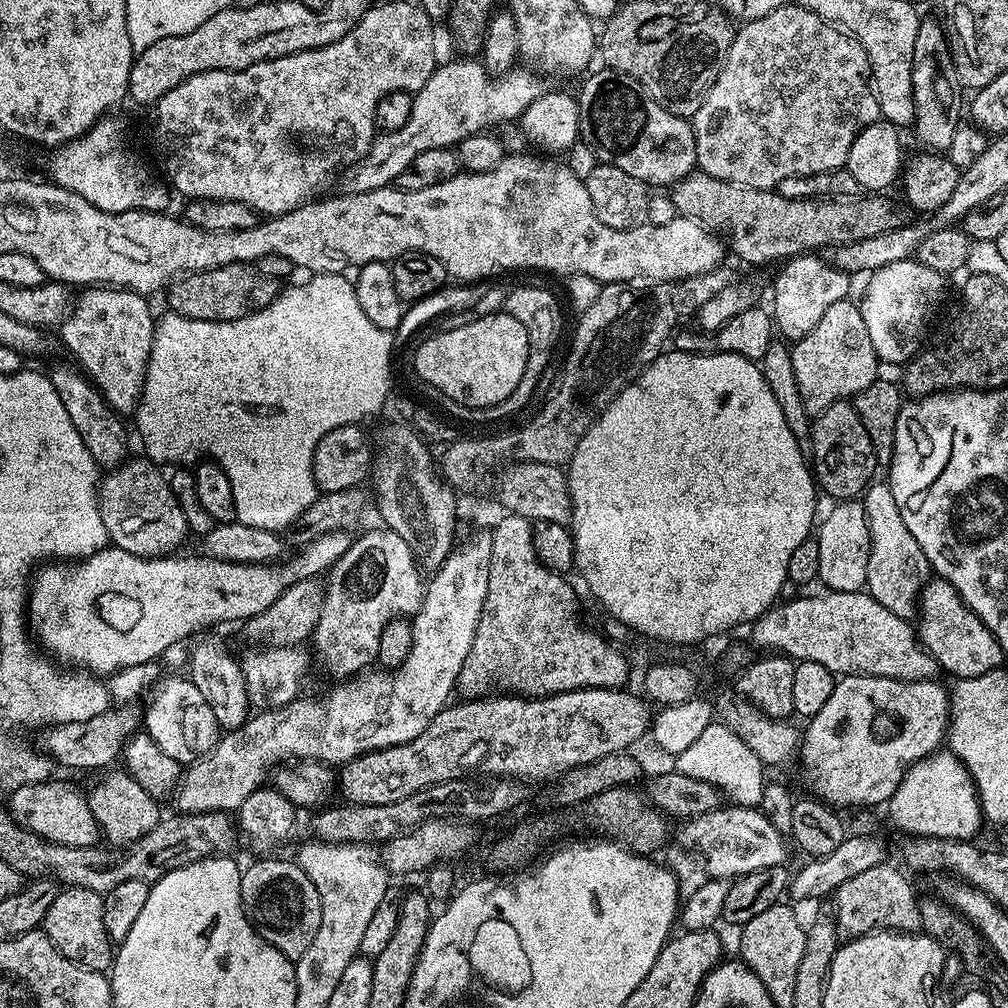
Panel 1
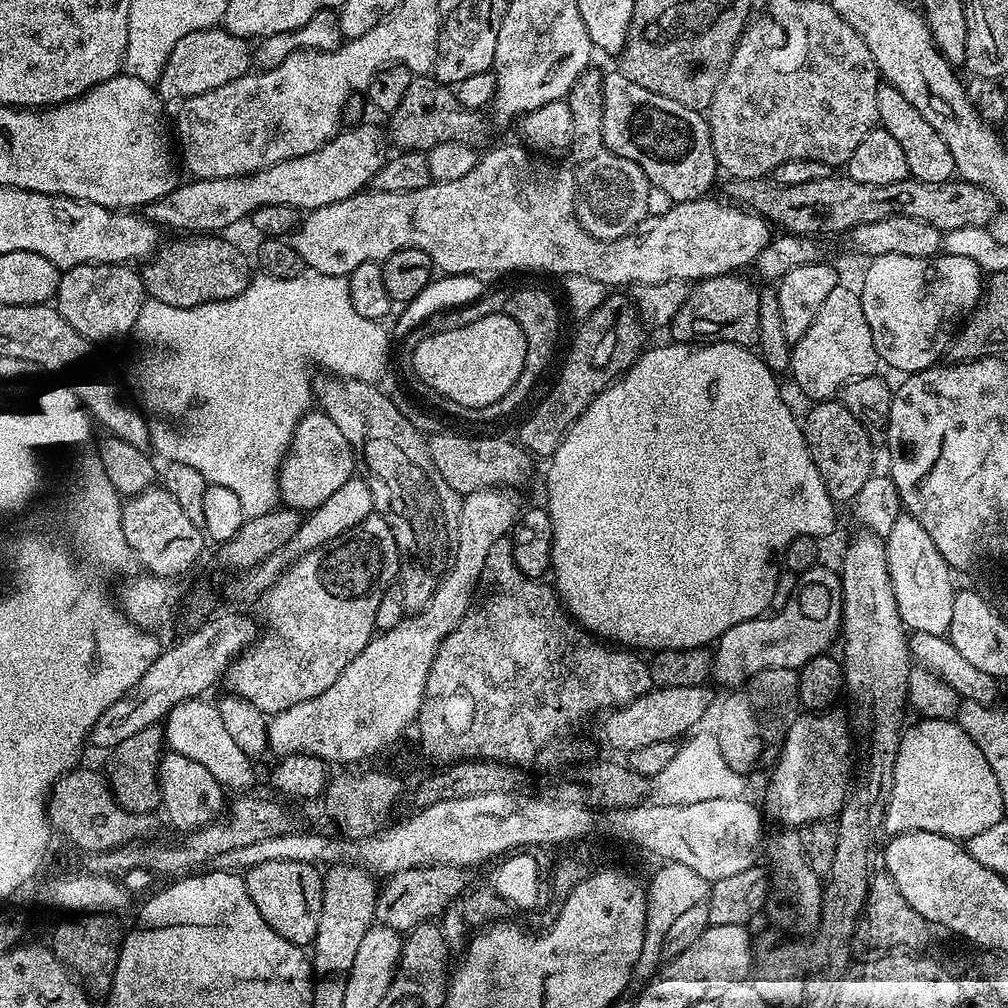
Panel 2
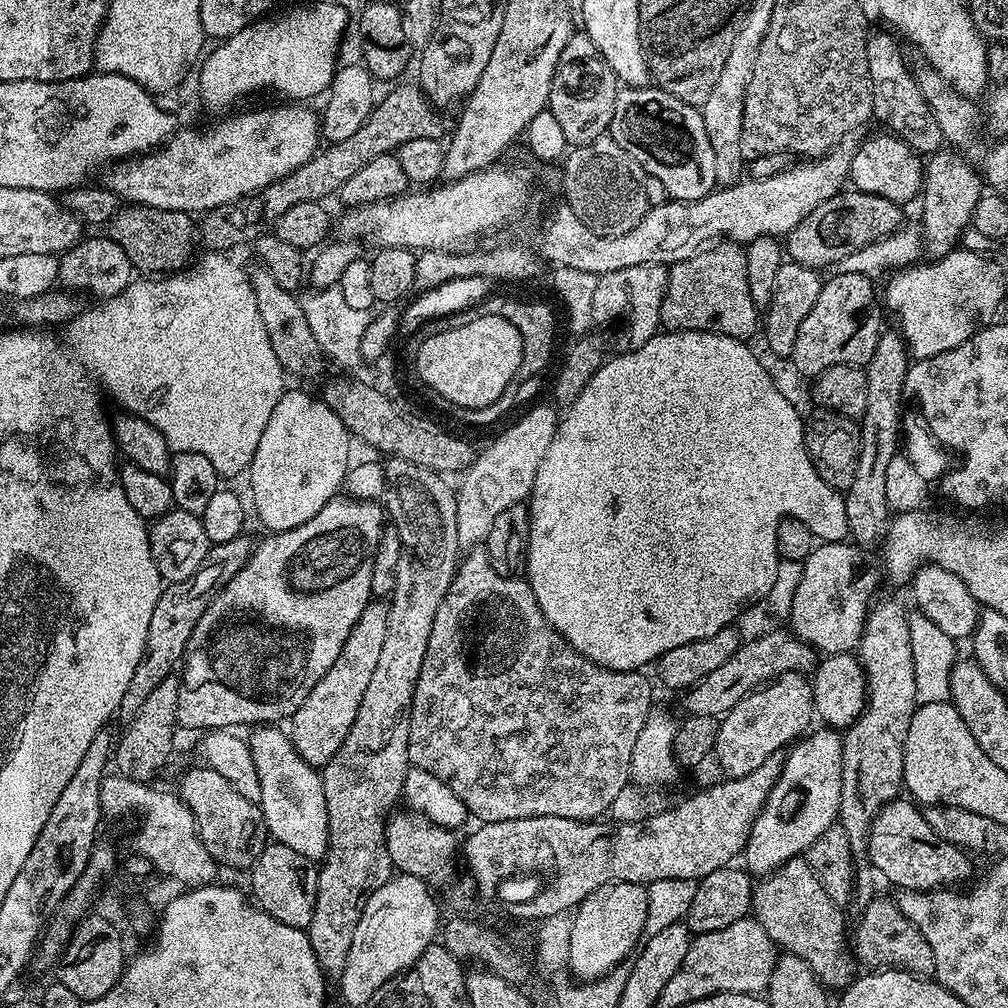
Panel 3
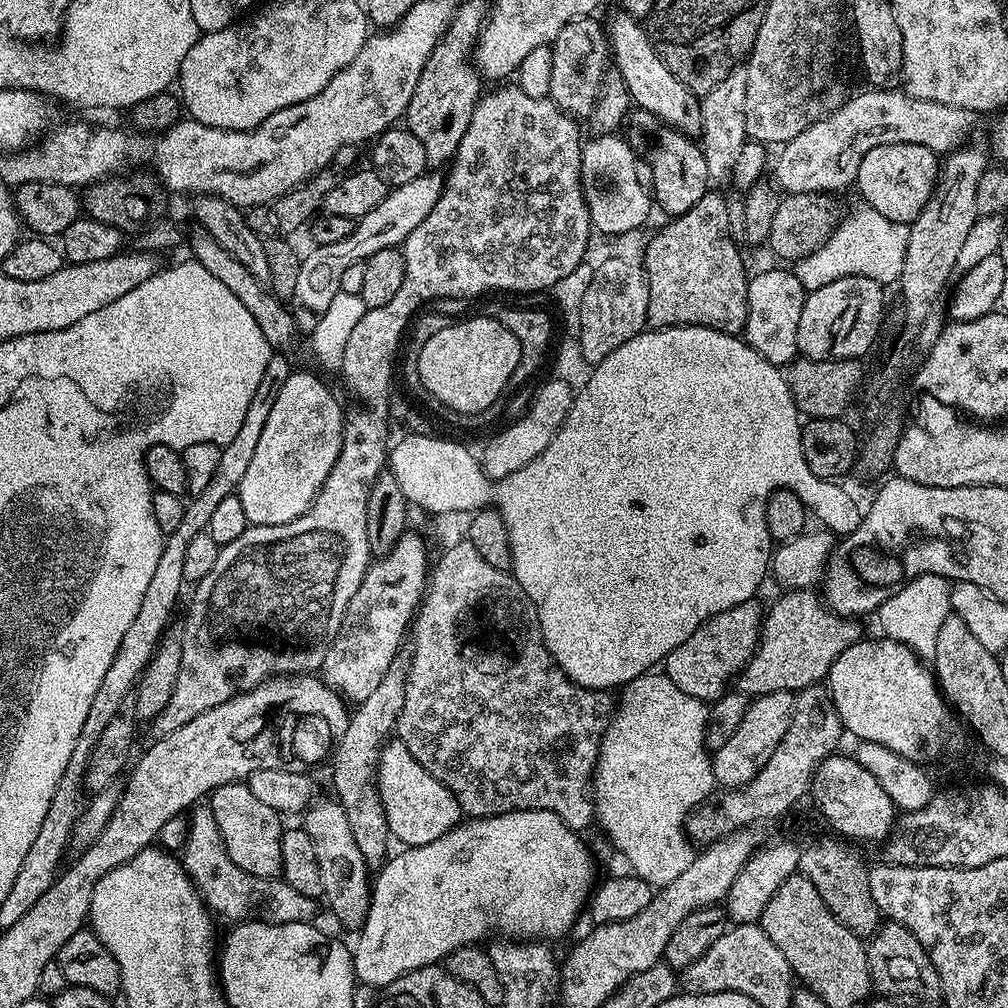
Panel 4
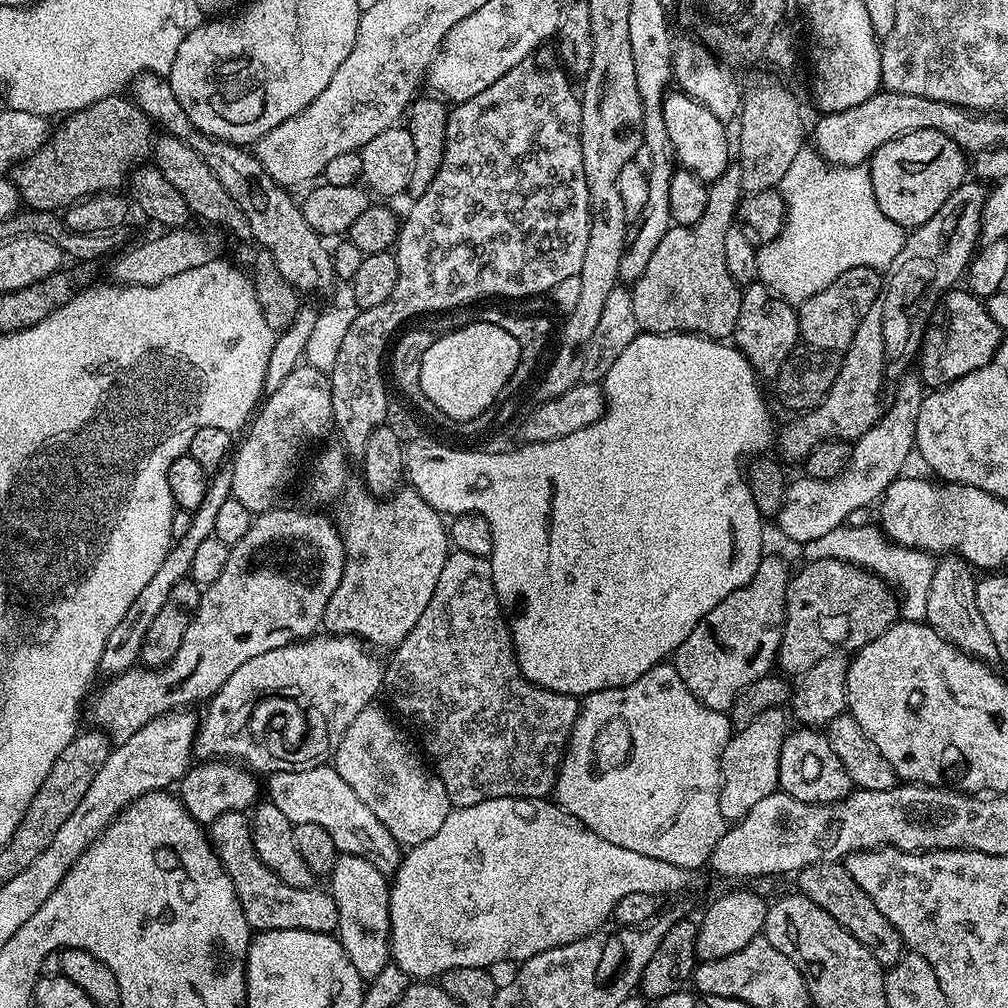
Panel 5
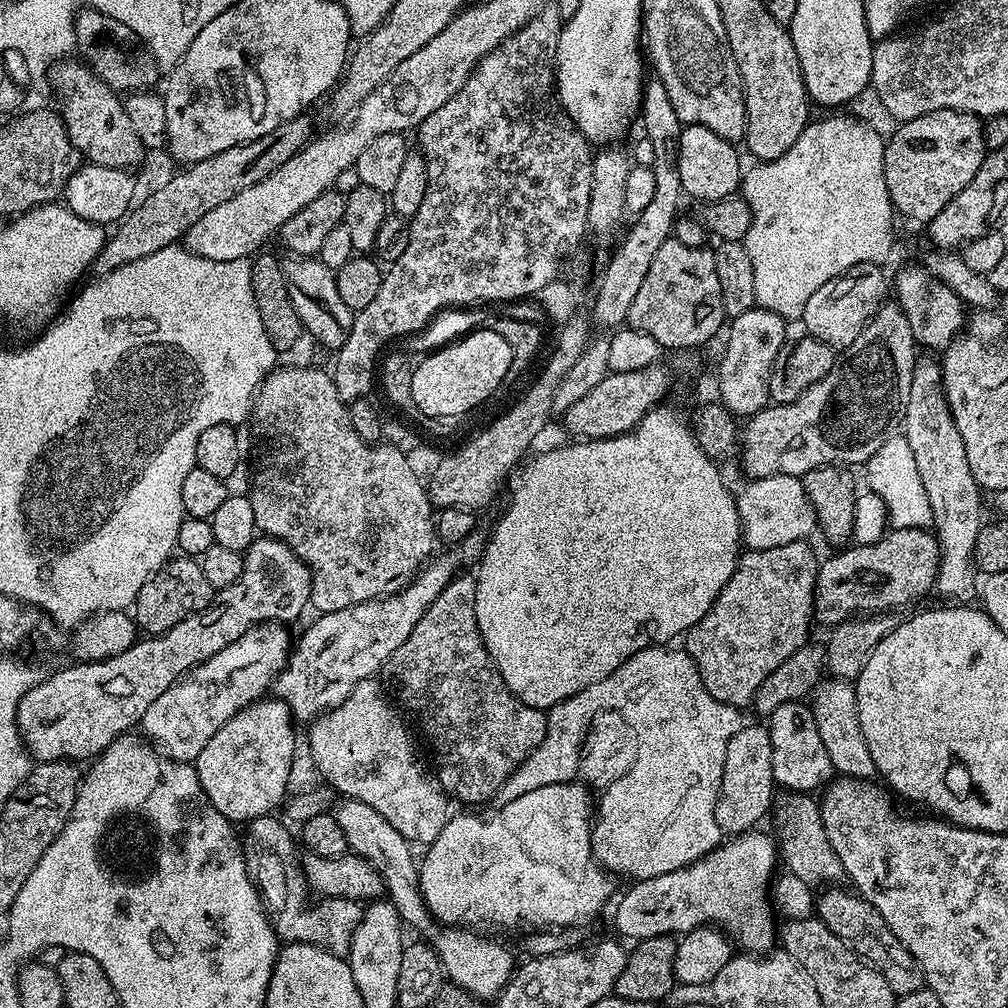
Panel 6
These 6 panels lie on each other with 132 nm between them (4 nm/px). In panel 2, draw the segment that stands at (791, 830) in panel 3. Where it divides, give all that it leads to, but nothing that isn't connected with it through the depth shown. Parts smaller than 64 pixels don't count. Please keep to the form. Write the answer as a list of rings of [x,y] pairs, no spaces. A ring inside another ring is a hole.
[[[832,714],[797,715],[788,728],[788,733],[784,735],[784,744],[780,747],[780,755],[776,757],[771,769],[772,777],[768,780],[768,789],[764,792],[764,804],[762,803],[763,815],[769,821],[772,819],[776,826],[799,830],[806,824],[831,821],[848,798],[850,777],[854,772],[852,736],[848,733],[848,724],[842,717],[828,715]]]

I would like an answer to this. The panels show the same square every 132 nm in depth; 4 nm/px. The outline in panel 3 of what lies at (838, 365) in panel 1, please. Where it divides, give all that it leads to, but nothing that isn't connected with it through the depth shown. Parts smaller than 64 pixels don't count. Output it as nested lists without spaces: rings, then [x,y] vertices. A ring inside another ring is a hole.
[[[837,271],[823,281],[818,294],[818,302],[806,314],[802,326],[798,326],[798,338],[794,338],[794,350],[790,357],[790,363],[807,378],[815,378],[822,375],[830,366],[842,366],[843,364],[854,364],[857,366],[867,365],[868,360],[874,354],[874,346],[878,346],[878,338],[882,331],[880,325],[881,305],[878,303],[878,292],[872,289],[874,280],[863,273],[850,273]]]

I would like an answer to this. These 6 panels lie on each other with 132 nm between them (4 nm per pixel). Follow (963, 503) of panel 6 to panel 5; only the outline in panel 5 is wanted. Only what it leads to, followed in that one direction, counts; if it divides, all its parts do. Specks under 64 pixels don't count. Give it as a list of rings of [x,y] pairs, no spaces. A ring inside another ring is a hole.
[[[955,554],[945,555],[934,570],[933,582],[926,597],[924,620],[940,636],[945,636],[955,648],[961,648],[967,656],[992,662],[997,659],[996,647],[994,638],[990,638],[990,629],[982,618],[982,610],[978,610],[977,579],[977,573],[966,561]]]

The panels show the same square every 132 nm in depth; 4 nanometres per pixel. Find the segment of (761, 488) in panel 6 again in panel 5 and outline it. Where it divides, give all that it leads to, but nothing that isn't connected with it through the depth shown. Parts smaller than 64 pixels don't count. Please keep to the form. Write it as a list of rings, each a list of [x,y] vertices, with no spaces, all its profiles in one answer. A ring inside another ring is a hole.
[[[905,375],[896,387],[884,417],[852,444],[850,462],[842,474],[825,480],[807,474],[801,475],[801,480],[793,479],[786,490],[784,505],[778,517],[781,530],[790,539],[797,540],[797,545],[803,546],[843,525],[854,510],[875,505],[892,483],[900,479],[908,455],[913,455],[918,410],[922,410],[925,395],[926,388],[919,375]]]

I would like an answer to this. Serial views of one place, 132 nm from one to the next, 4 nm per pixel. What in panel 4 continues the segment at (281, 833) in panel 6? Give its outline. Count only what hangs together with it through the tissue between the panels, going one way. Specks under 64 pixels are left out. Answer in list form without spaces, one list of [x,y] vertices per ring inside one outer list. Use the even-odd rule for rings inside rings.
[[[201,802],[191,809],[182,863],[192,879],[192,885],[200,891],[200,897],[217,917],[225,916],[231,922],[257,924],[307,924],[317,919],[317,901],[313,897],[298,894],[298,890],[282,878],[258,878],[254,874],[246,874],[242,866],[234,866],[230,854],[226,854],[222,834],[218,834],[218,822],[214,822],[214,814],[207,803]]]

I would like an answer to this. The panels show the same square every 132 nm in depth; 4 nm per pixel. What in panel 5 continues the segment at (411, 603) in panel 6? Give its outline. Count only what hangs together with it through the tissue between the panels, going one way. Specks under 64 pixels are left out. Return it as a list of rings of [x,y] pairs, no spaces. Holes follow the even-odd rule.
[[[317,634],[308,637],[306,640],[297,640],[295,644],[278,646],[278,650],[266,650],[266,654],[258,654],[254,658],[250,658],[250,662],[242,662],[242,666],[238,666],[238,670],[234,670],[234,674],[230,674],[230,678],[226,678],[226,682],[222,685],[219,692],[211,700],[207,701],[205,708],[208,709],[204,712],[204,718],[202,716],[199,719],[196,729],[195,755],[200,758],[227,758],[237,765],[247,766],[256,774],[260,774],[260,772],[269,774],[276,771],[286,771],[288,769],[295,769],[297,766],[312,766],[317,762],[327,761],[330,753],[338,746],[338,742],[342,742],[342,734],[346,734],[346,726],[350,726],[350,722],[354,722],[354,718],[358,718],[358,714],[362,709],[369,707],[375,701],[372,699],[379,692],[381,695],[384,683],[384,668],[381,661],[379,664],[367,650],[369,651],[365,641],[354,636]],[[307,696],[310,703],[324,708],[324,732],[308,732],[308,716],[304,713],[303,706],[300,705]]]

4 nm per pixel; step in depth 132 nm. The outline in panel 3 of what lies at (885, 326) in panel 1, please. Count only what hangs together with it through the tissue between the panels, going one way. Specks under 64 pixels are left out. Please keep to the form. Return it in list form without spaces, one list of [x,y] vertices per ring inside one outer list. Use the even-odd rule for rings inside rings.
[[[953,250],[928,262],[932,264],[920,262],[887,277],[884,292],[882,288],[883,307],[900,319],[899,331],[916,360],[934,358],[934,354],[962,346],[966,338],[997,319],[996,311],[1004,300],[1004,272],[987,259],[978,252]]]

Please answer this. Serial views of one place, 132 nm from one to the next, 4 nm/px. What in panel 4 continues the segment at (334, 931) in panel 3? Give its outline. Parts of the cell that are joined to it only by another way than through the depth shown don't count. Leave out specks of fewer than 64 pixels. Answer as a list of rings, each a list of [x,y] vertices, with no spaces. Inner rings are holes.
[[[399,654],[390,662],[390,670],[386,670],[386,678],[382,678],[374,694],[355,705],[354,711],[349,715],[346,730],[342,738],[335,741],[334,751],[330,756],[335,799],[345,811],[346,821],[353,832],[358,849],[372,866],[379,865],[389,855],[390,833],[380,795],[376,793],[376,765],[380,762],[380,750],[393,735],[396,719],[400,717],[404,701],[404,683],[408,677],[408,661],[407,655]]]

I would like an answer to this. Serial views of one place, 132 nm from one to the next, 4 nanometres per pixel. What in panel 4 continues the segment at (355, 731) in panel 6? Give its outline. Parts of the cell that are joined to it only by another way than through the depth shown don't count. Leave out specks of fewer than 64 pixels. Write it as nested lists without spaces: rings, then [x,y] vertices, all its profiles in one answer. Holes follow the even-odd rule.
[[[398,738],[389,739],[380,750],[380,762],[376,765],[376,793],[380,795],[380,802],[384,807],[388,831],[395,839],[397,836],[397,838],[401,840],[401,845],[417,848],[426,842],[434,842],[434,838],[442,838],[442,834],[446,834],[451,828],[454,828],[457,824],[461,823],[462,813],[460,811],[460,804],[454,798],[454,794],[450,790],[446,790],[446,786],[442,786],[442,782],[438,782],[438,778],[431,776],[426,769],[413,758],[410,754],[410,750],[406,750],[406,746]]]

